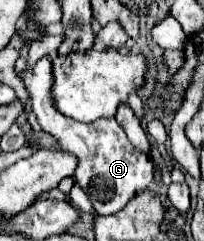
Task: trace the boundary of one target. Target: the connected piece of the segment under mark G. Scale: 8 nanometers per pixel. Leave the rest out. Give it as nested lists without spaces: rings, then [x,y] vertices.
[[[48,57],[38,59],[32,71],[22,73],[22,79],[32,95],[32,110],[40,127],[58,139],[56,143],[58,149],[78,155],[80,163],[74,173],[74,179],[82,187],[82,191],[90,197],[92,205],[100,215],[112,215],[120,211],[134,195],[148,189],[148,185],[152,183],[152,161],[144,153],[130,147],[130,141],[126,139],[126,135],[122,135],[122,127],[118,127],[116,119],[98,119],[94,123],[80,123],[58,111],[58,107],[52,101],[54,75],[52,61]]]

